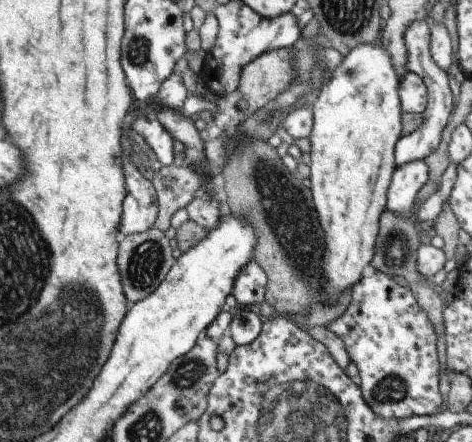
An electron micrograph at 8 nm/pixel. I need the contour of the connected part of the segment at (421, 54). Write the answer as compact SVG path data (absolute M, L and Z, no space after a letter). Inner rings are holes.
M416 21L407 30L406 40L409 50L407 67L419 74L426 81L429 88L429 103L423 112L423 123L408 136L402 137L396 147L395 157L398 165L403 165L430 156L439 146L447 128L452 127L454 120L454 96L450 90L449 74L439 67L431 53L431 22Z

